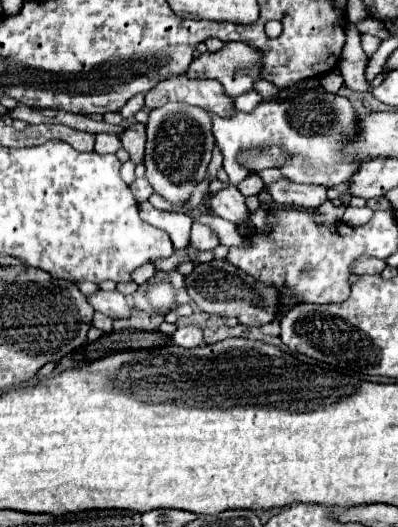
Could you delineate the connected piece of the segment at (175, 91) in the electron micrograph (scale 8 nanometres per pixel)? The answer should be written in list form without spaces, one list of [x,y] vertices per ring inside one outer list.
[[[171,74],[159,80],[145,96],[147,108],[159,108],[167,102],[185,102],[215,114],[229,114],[233,106],[233,100],[223,94],[223,86],[219,86],[219,82],[189,78],[187,74]]]

